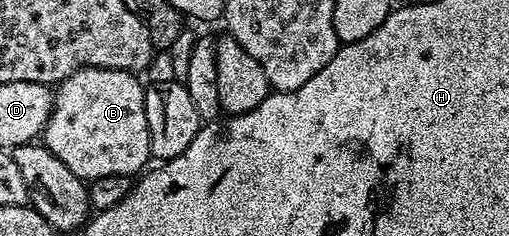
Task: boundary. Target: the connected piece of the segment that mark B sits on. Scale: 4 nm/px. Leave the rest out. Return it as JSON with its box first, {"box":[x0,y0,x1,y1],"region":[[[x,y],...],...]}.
{"box":[43,66,151,180],"region":[[[84,66],[82,70],[67,76],[55,90],[53,111],[43,131],[44,146],[55,156],[59,156],[59,160],[63,160],[63,164],[67,164],[67,168],[71,168],[71,172],[75,172],[75,176],[79,176],[82,180],[124,174],[140,175],[151,162],[145,111],[145,86],[141,80],[138,75],[128,74],[126,70],[94,66]]]}

